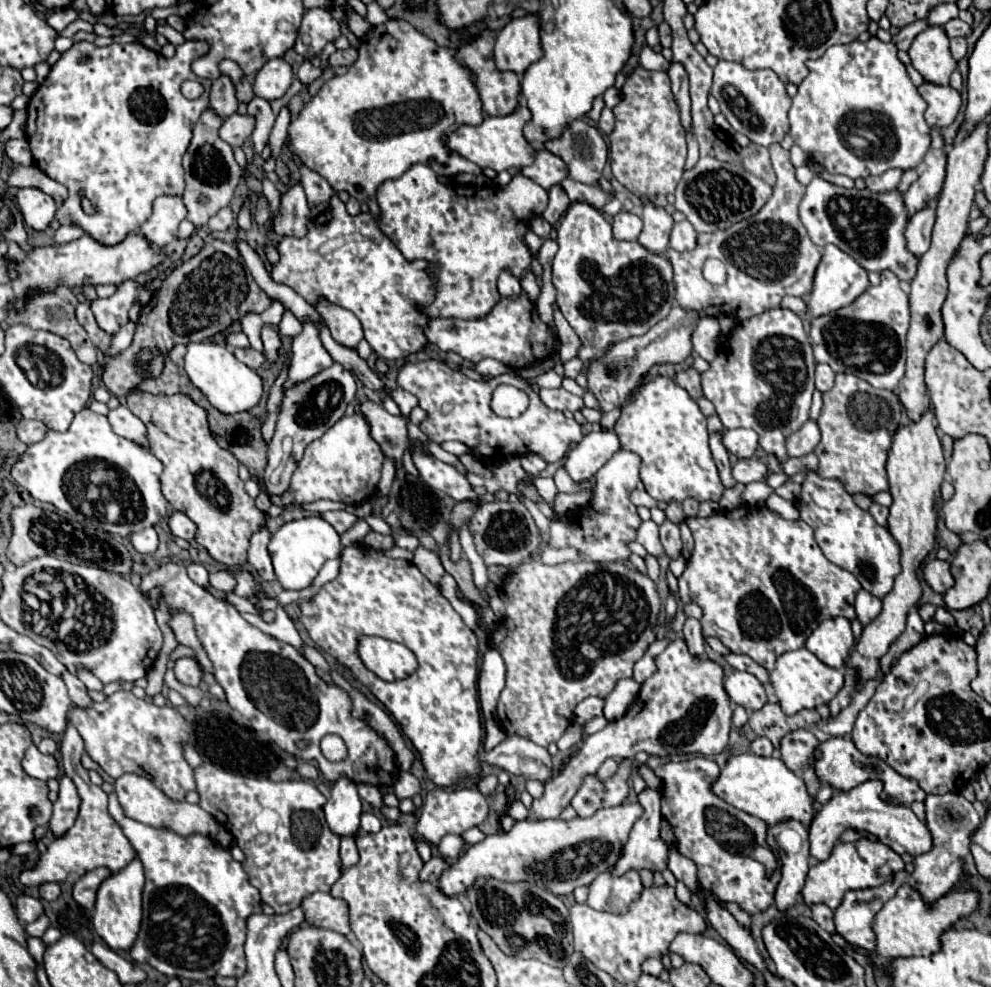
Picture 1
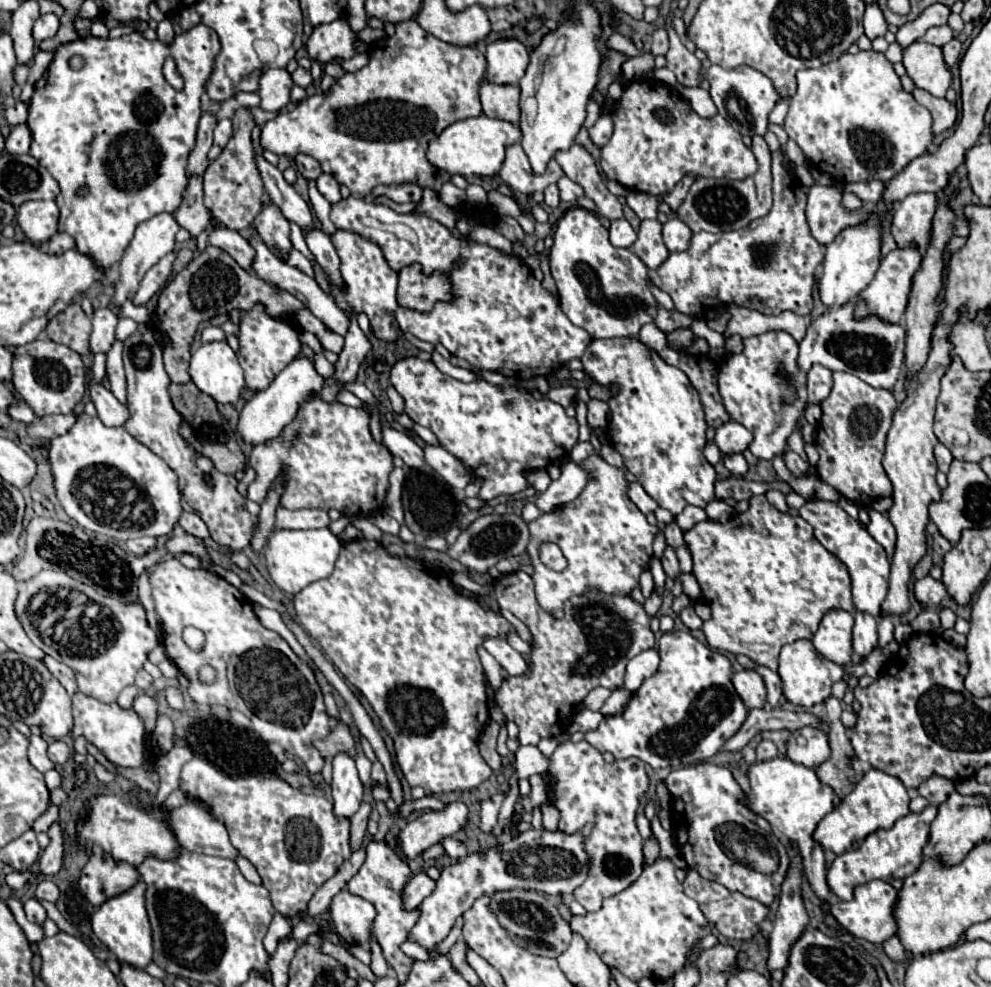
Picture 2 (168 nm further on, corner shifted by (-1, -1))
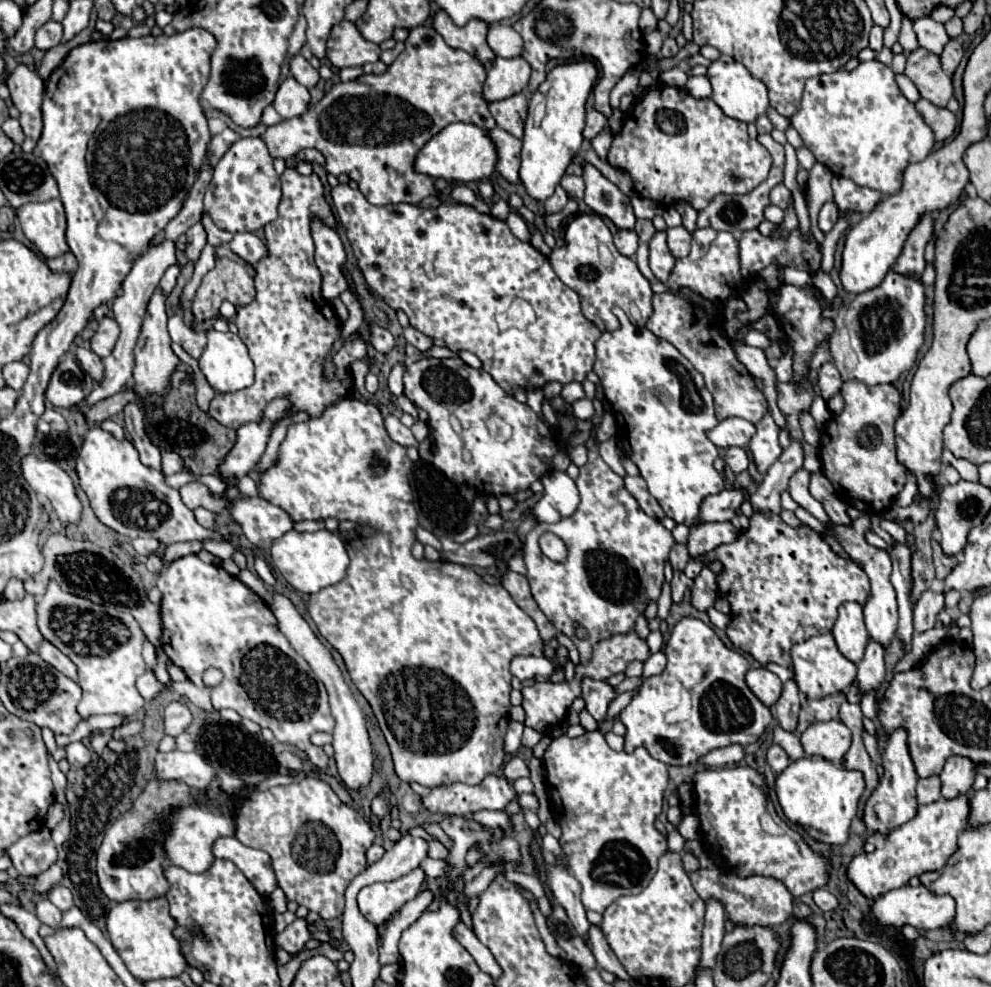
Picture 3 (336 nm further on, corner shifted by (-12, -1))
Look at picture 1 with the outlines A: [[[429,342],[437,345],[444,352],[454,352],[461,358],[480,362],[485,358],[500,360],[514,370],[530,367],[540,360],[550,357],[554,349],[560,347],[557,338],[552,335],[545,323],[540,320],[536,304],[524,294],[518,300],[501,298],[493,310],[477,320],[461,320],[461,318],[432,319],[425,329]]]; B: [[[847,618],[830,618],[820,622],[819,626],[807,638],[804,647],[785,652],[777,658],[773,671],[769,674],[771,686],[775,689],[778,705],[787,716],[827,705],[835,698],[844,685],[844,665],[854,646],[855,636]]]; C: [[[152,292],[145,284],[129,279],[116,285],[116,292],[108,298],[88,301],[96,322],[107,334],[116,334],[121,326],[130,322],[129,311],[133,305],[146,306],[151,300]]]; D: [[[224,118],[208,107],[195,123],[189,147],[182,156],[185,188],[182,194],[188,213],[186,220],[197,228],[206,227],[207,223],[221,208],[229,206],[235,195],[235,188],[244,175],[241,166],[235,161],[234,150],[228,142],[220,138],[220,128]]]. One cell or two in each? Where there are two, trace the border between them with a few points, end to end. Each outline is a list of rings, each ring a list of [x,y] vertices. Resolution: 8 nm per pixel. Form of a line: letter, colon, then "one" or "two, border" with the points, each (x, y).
A: one
B: two, border (803, 647), (806, 647), (826, 665), (842, 670)
C: one
D: one

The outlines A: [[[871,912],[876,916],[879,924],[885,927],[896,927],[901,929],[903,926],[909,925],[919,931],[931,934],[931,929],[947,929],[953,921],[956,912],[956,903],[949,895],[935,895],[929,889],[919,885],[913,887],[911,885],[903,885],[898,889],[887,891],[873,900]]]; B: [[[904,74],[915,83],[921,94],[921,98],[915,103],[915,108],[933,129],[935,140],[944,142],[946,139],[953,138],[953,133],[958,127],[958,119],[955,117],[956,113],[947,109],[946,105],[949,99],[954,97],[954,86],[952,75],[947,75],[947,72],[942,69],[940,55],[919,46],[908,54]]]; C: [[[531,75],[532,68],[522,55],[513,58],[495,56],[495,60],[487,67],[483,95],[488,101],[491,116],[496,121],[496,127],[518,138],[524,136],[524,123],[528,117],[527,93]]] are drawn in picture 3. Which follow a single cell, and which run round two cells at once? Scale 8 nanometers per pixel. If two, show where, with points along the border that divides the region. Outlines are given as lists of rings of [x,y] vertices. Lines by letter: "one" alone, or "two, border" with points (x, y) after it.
A: one
B: two, border (921, 98), (927, 98), (934, 105), (945, 107)
C: two, border (526, 93), (517, 92), (507, 98), (488, 102)

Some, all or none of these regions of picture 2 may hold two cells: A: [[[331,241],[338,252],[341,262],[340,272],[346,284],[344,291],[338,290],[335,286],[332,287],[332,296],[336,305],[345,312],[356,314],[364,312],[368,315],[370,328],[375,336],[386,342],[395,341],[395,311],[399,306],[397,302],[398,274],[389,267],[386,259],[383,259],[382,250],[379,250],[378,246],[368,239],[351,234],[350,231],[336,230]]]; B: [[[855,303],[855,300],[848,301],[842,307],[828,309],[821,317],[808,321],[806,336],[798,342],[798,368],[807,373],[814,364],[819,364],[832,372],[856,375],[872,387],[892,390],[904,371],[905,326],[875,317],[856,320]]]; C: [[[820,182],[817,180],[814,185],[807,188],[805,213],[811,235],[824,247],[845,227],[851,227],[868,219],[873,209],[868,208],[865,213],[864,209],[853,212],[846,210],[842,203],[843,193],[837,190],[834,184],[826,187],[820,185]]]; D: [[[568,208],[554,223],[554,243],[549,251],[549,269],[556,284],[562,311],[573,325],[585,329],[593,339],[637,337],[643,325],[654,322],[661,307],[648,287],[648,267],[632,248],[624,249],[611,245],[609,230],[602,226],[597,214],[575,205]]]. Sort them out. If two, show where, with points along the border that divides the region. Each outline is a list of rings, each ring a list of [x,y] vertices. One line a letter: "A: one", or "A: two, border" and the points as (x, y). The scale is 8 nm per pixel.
A: one
B: one
C: one
D: one

